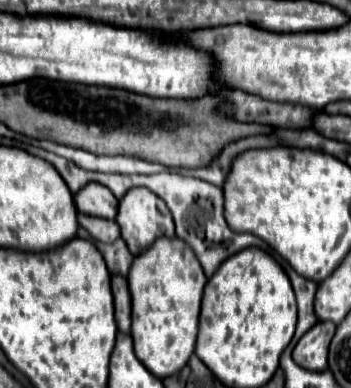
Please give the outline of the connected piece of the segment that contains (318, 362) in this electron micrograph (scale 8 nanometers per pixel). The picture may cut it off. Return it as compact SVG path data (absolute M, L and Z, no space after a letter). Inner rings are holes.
M317 322L297 342L293 350L293 360L305 370L313 370L313 372L327 370L327 350L333 334L335 334L333 322Z

